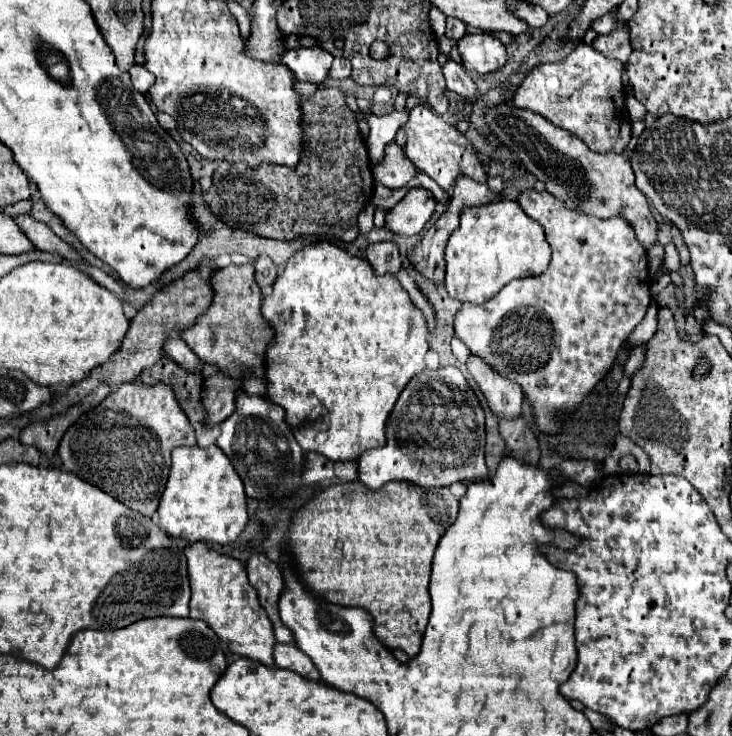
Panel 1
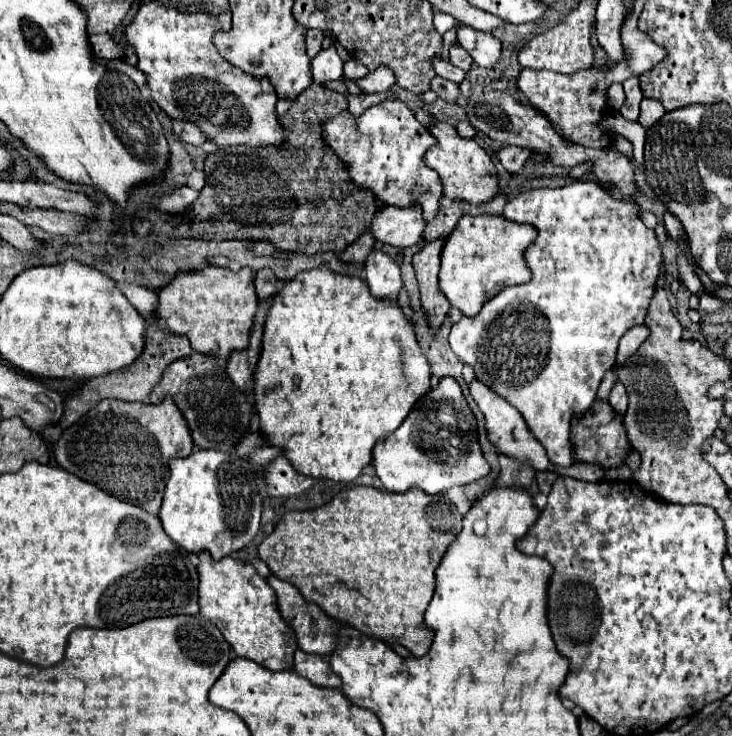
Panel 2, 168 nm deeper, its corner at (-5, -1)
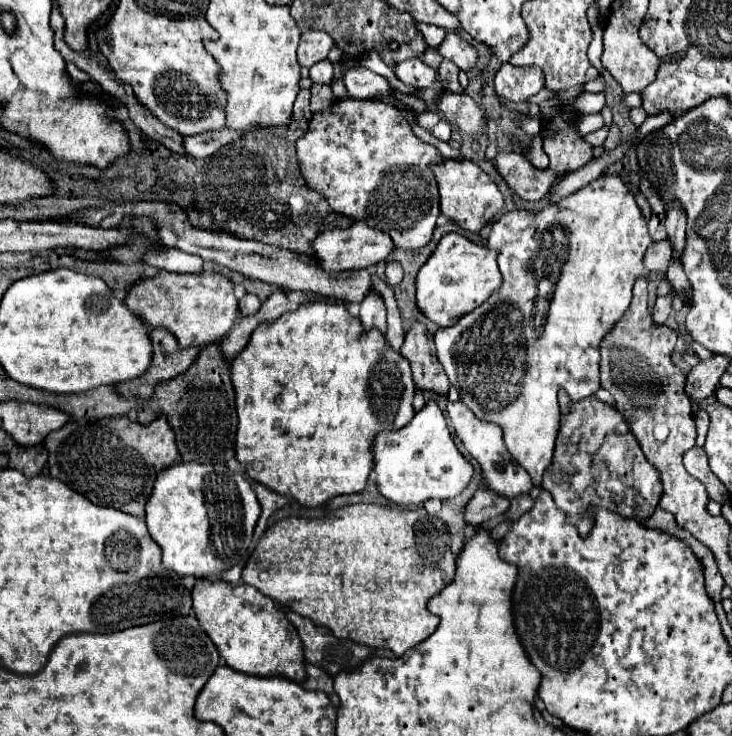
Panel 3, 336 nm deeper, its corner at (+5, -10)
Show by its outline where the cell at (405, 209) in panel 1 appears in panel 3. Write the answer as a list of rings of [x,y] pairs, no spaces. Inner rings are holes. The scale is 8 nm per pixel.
[[[353,222],[345,230],[325,230],[317,236],[317,242],[313,242],[315,258],[319,260],[319,266],[325,270],[341,272],[341,270],[359,270],[369,268],[381,260],[385,260],[393,250],[393,238],[387,232],[371,228],[367,222]]]

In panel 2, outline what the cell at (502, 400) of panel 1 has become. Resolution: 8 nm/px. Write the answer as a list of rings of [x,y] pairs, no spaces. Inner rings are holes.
[[[473,379],[469,385],[469,393],[475,399],[477,407],[481,409],[481,413],[485,415],[485,427],[487,427],[487,437],[489,441],[499,449],[499,453],[517,459],[517,461],[527,461],[531,463],[531,467],[535,471],[547,471],[549,469],[549,461],[545,455],[543,445],[539,445],[539,441],[535,441],[535,437],[531,435],[527,423],[523,421],[523,417],[519,415],[517,409],[513,409],[505,399],[501,399],[499,395],[495,395],[489,387],[485,387],[481,381]]]

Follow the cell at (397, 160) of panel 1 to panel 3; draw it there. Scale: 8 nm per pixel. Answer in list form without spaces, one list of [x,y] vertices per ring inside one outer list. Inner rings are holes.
[[[337,100],[329,110],[315,112],[307,134],[297,140],[297,158],[307,182],[327,198],[335,212],[353,220],[365,220],[369,226],[385,230],[397,248],[421,248],[431,240],[439,216],[439,192],[429,166],[439,164],[443,158],[435,146],[421,142],[413,134],[407,120],[391,104]]]

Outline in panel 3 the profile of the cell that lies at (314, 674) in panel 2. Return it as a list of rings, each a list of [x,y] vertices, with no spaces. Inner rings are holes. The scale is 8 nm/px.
[[[307,664],[305,666],[305,672],[307,672],[307,680],[303,682],[303,686],[307,690],[321,690],[327,696],[333,696],[335,694],[333,692],[333,678],[329,674],[325,674],[321,668]]]

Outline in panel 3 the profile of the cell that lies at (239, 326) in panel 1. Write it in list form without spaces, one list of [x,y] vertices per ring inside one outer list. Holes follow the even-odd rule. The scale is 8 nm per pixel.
[[[159,270],[155,276],[139,280],[129,290],[125,304],[149,328],[169,330],[177,338],[179,348],[205,348],[209,344],[219,344],[239,316],[239,302],[233,294],[233,282],[219,272],[173,274]]]

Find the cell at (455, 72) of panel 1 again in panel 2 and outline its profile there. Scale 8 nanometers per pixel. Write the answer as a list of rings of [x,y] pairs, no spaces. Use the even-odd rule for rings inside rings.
[[[433,57],[433,59],[431,59],[431,67],[433,67],[433,71],[435,71],[439,77],[449,79],[449,81],[453,81],[453,83],[461,83],[461,81],[465,79],[465,73],[463,73],[461,69],[457,69],[455,65],[451,65],[449,61],[445,61],[445,59],[441,59],[441,57]]]

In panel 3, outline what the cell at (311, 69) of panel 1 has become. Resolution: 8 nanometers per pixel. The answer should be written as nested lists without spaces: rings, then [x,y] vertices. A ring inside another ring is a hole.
[[[321,60],[309,68],[309,78],[315,84],[329,84],[333,80],[333,64],[329,60]]]

